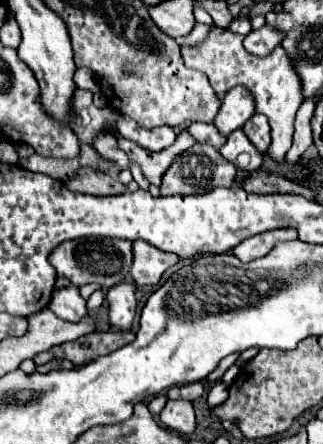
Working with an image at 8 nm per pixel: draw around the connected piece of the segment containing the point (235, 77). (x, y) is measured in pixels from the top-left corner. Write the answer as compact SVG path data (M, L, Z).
M212 27L208 37L200 45L182 45L182 57L190 69L206 73L212 89L216 91L216 95L220 99L224 97L224 93L228 89L236 87L236 85L244 85L246 89L250 89L250 93L256 99L256 113L264 113L270 119L272 145L268 149L268 155L276 161L282 161L292 145L294 115L304 101L302 81L296 75L296 69L294 69L288 53L282 51L282 45L278 45L266 57L256 57L244 49L242 41L244 41L242 35L236 35L228 29Z

